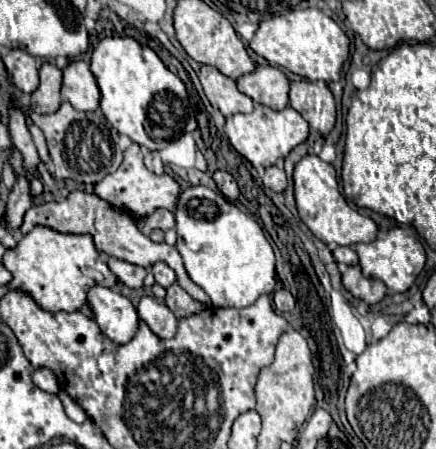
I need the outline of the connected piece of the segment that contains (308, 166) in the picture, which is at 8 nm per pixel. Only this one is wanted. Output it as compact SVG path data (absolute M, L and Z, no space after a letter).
M304 156L296 164L296 176L294 176L294 194L296 194L296 206L302 222L310 228L310 232L326 242L326 244L338 244L338 246L352 246L360 242L372 242L378 238L378 226L372 218L358 214L354 208L348 206L344 196L338 190L336 170L332 164L320 160L318 156Z

